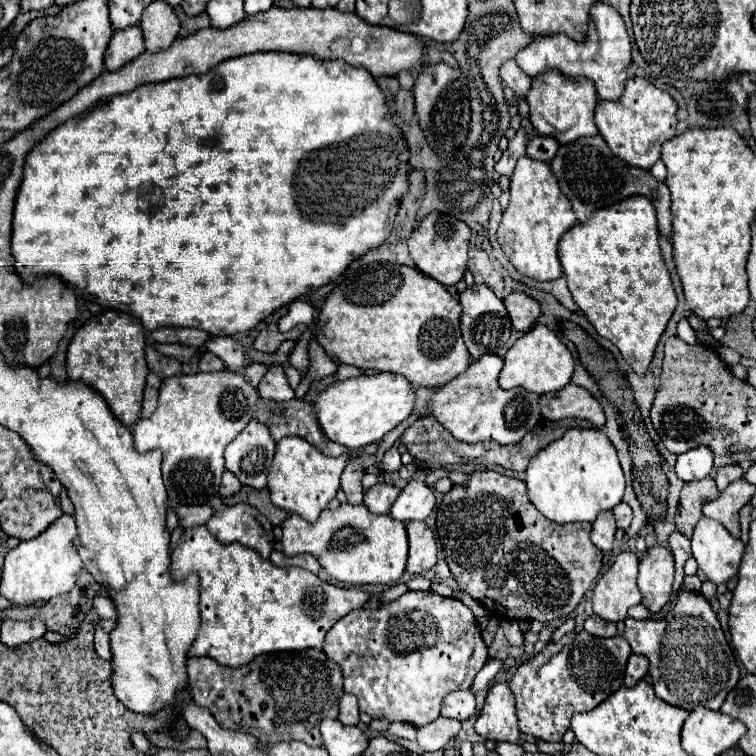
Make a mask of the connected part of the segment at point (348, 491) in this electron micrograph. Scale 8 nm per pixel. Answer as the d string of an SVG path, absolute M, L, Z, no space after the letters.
M353 458L347 462L341 476L341 490L345 492L349 504L363 504L363 486L361 486L363 474L365 472L363 472L361 458Z

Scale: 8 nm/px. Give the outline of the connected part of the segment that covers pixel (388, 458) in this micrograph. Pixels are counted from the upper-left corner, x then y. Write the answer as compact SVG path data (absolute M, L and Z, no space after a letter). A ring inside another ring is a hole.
M393 446L393 448L389 448L387 452L385 452L385 456L383 456L383 460L381 460L381 470L385 472L385 474L393 474L393 472L397 472L401 468L401 454L399 454L399 450Z

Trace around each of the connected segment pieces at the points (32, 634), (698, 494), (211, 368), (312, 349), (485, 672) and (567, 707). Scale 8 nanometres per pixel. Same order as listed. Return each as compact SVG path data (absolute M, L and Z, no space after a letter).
M5 620L1 624L1 642L7 648L17 648L25 642L37 640L45 634L45 624L41 620Z
M705 478L705 480L697 480L697 482L687 482L681 490L681 502L679 502L679 512L675 516L675 524L677 530L691 538L695 524L701 518L701 510L707 502L715 500L719 496L719 490L715 486L713 478Z
M205 352L199 360L199 370L201 372L219 372L219 370L225 370L225 364L221 364L221 360L217 356L213 356L211 352Z
M311 340L311 344L309 344L309 356L310 365L307 374L295 390L295 397L298 399L305 397L313 381L337 372L337 364L327 356L327 352L315 340Z
M489 660L479 672L477 672L477 676L475 676L475 680L473 680L473 684L471 684L471 692L475 694L475 692L479 692L479 690L485 690L485 688L489 688L489 684L491 684L491 680L495 678L495 674L501 670L501 666L503 666L503 662L501 660Z
M569 632L559 642L549 642L541 652L525 660L517 666L515 674L509 680L509 686L515 694L519 730L537 740L545 742L561 742L563 734L571 724L571 716L575 712L587 712L601 704L607 696L617 692L623 686L623 674L627 666L627 658L631 656L631 648L623 636L613 638L595 638L587 632Z

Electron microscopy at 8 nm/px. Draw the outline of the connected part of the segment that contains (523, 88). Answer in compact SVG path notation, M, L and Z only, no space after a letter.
M509 60L501 66L501 78L515 92L515 96L527 98L527 92L531 90L531 80L529 80L529 76L525 76L525 72L521 72L521 68L517 68L517 64L513 60Z

